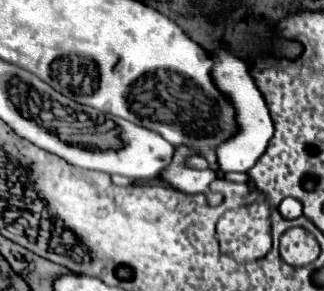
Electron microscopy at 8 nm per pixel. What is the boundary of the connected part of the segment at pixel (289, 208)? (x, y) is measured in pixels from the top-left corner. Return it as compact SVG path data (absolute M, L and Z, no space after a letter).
M284 198L278 204L278 210L284 218L298 218L302 214L302 204L296 198Z

